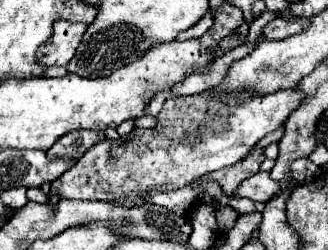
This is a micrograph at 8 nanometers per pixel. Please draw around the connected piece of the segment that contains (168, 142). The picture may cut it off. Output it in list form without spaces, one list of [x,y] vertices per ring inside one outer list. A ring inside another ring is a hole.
[[[282,89],[266,97],[250,97],[244,93],[230,97],[190,95],[168,99],[156,117],[156,127],[134,127],[128,135],[116,141],[104,139],[88,149],[76,161],[76,165],[68,169],[68,173],[52,183],[50,203],[54,205],[60,199],[90,199],[138,205],[146,201],[144,197],[156,191],[180,189],[206,173],[240,161],[266,133],[280,127],[298,103],[298,89]],[[214,119],[224,121],[224,131],[214,131],[208,127],[208,123]],[[190,133],[200,133],[200,141],[184,143]]]

